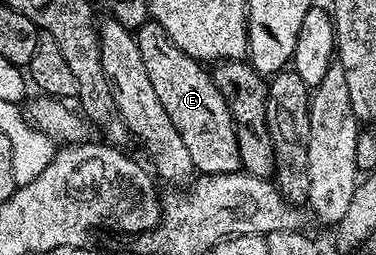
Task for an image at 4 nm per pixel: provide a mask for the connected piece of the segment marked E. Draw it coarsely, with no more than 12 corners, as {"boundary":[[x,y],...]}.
{"boundary":[[153,18],[136,39],[195,169],[239,171],[213,75]]}

